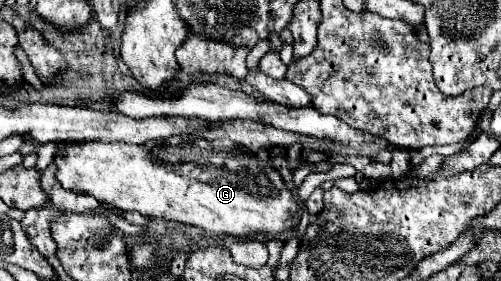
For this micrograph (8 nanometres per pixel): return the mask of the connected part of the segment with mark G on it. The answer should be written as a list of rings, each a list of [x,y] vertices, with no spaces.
[[[172,136],[166,140],[150,140],[146,144],[134,146],[134,144],[124,144],[124,142],[116,142],[116,144],[104,144],[104,142],[84,142],[84,144],[66,144],[60,146],[54,152],[54,164],[56,164],[56,180],[62,184],[62,188],[72,190],[72,192],[80,192],[80,194],[88,194],[94,196],[98,202],[102,204],[110,204],[114,208],[120,210],[134,210],[140,212],[142,216],[150,216],[150,218],[166,218],[166,220],[176,220],[182,224],[194,224],[206,232],[214,232],[214,234],[232,234],[232,236],[256,236],[256,234],[264,234],[264,236],[278,236],[280,232],[294,228],[300,222],[300,206],[298,200],[292,196],[292,192],[286,188],[284,180],[280,178],[280,174],[268,164],[268,158],[264,158],[264,152],[252,152],[248,150],[244,144],[234,144],[230,140],[204,140],[204,138],[188,138],[188,136]]]

